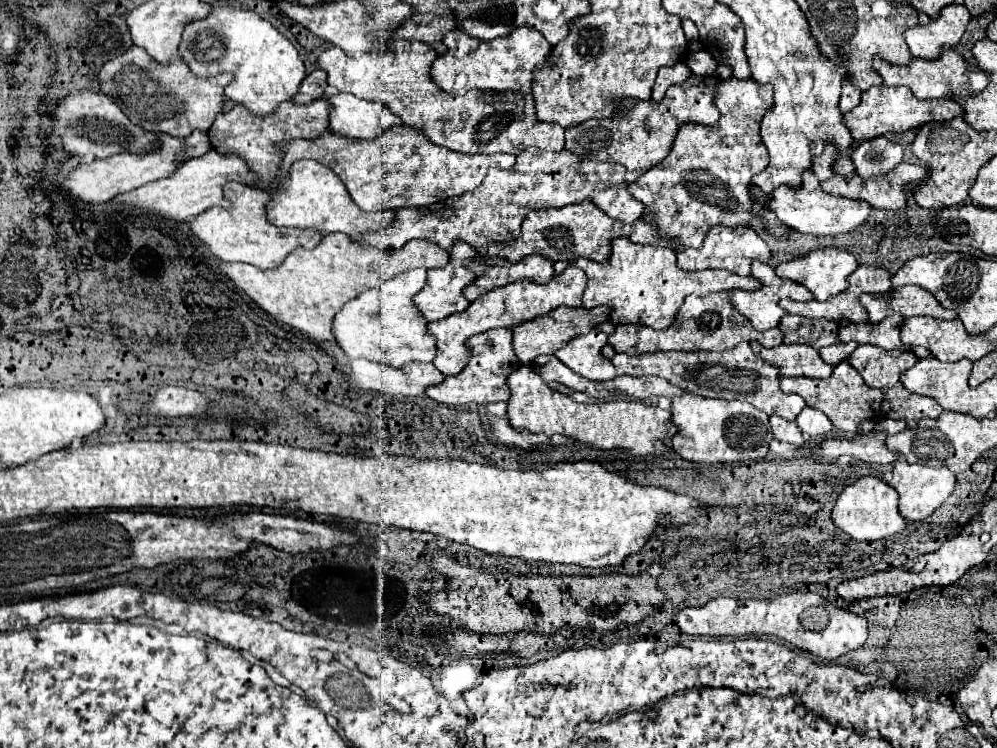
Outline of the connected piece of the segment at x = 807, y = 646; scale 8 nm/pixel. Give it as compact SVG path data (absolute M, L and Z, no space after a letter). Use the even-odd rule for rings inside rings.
M804 591L788 593L778 599L726 599L718 597L702 607L686 607L676 619L682 633L700 637L758 637L776 635L792 643L802 651L810 651L820 659L838 659L840 655L858 649L868 637L868 621L864 615L850 613L844 607L836 607L824 597Z

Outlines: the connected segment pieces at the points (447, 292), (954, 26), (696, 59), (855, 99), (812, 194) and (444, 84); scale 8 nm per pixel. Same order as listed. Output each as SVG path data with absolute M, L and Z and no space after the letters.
M452 265L436 267L428 271L428 283L418 295L414 295L414 307L422 313L426 321L438 321L452 313L464 311L468 301L462 295L462 289L474 281L474 273L468 267Z
M962 5L942 7L938 19L930 19L928 25L908 27L904 31L904 39L914 57L936 59L940 47L956 45L970 21L970 13Z
M702 49L702 51L698 51L698 53L688 55L688 57L686 57L686 65L688 65L688 69L690 69L692 73L696 73L696 75L714 75L718 63L714 63L714 57L712 57L708 51Z
M848 79L844 81L844 85L846 85L846 89L844 89L842 97L840 97L840 111L842 111L842 113L854 109L854 107L860 103L860 93L862 93L862 91L856 89Z
M812 169L804 171L802 187L798 187L798 189L780 185L770 195L766 195L760 187L750 185L750 195L752 195L752 211L750 213L754 217L762 217L764 209L770 209L782 225L786 225L794 231L800 231L804 235L840 235L840 233L848 233L848 231L856 229L870 213L870 205L866 201L854 201L854 199L824 193L820 189L818 179L816 179Z
M520 27L514 33L492 41L474 39L462 31L450 31L444 35L444 45L448 51L432 63L430 79L434 79L442 91L452 95L466 95L472 89L510 89L528 95L532 93L534 67L540 65L552 49L552 45L546 43L546 39L530 27Z

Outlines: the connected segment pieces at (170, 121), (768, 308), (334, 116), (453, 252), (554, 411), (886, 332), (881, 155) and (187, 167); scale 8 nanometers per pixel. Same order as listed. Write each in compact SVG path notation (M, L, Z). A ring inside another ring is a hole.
M136 45L114 57L98 73L102 93L112 97L132 123L146 131L162 131L172 137L188 137L192 131L208 131L216 115L222 111L224 87L230 79L230 75L210 79L194 77L178 55L168 65L160 65Z
M754 261L750 275L752 275L754 279L758 279L758 281L762 283L762 287L756 289L756 291L730 291L730 303L732 303L746 319L752 321L752 325L754 325L756 331L766 331L766 329L770 329L770 327L776 327L778 321L782 319L782 315L786 315L786 311L778 307L778 301L780 301L782 297L788 297L788 299L794 299L794 301L810 301L810 299L812 299L812 293L810 293L804 285L800 285L800 283L796 283L796 281L790 281L790 279L778 277L768 263Z
M348 93L328 97L330 131L350 139L374 139L384 129L400 125L400 119L382 103L358 99Z
M454 243L454 247L450 247L450 257L452 259L474 259L478 257L478 253L468 243Z
M530 365L518 367L508 377L508 387L512 397L508 401L508 423L514 429L526 429L530 433L554 433L576 437L582 443L588 443L598 449L620 447L630 455L664 455L672 449L670 439L676 433L674 423L670 421L670 411L650 407L642 401L612 401L612 403L576 403L570 395L552 391Z
M890 315L880 323L846 323L842 321L838 327L838 339L842 343L856 341L856 343L870 343L882 349L902 349L906 347L900 341L900 323L904 319L900 315Z
M876 137L874 141L866 141L862 147L854 149L852 161L864 179L884 175L902 161L902 147L886 137Z
M210 149L206 155L190 159L188 163L178 167L170 177L146 183L146 185L134 189L134 191L128 191L128 193L120 193L110 203L146 209L146 211L158 213L158 215L162 215L166 219L174 219L174 221L192 221L198 213L206 211L208 207L214 207L214 205L228 207L228 201L222 195L222 185L226 181L238 181L238 183L250 185L254 181L254 175L248 171L246 163L240 157L222 155L214 149Z

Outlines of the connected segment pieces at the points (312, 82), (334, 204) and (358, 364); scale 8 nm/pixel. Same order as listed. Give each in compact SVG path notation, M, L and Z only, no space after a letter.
M312 71L310 75L304 77L302 85L300 85L300 91L298 91L298 103L304 105L304 103L312 103L320 97L324 97L324 91L326 91L326 71Z
M296 161L292 163L288 175L278 183L278 189L270 193L266 213L268 221L278 227L314 229L318 233L346 233L352 241L360 241L366 231L380 231L382 227L390 227L398 209L386 209L378 213L362 211L350 199L344 183L332 169L318 161Z
M350 359L352 383L362 391L380 391L386 395L418 397L424 389L440 383L444 375L432 363L406 363L402 369L394 369L382 363L364 359Z

